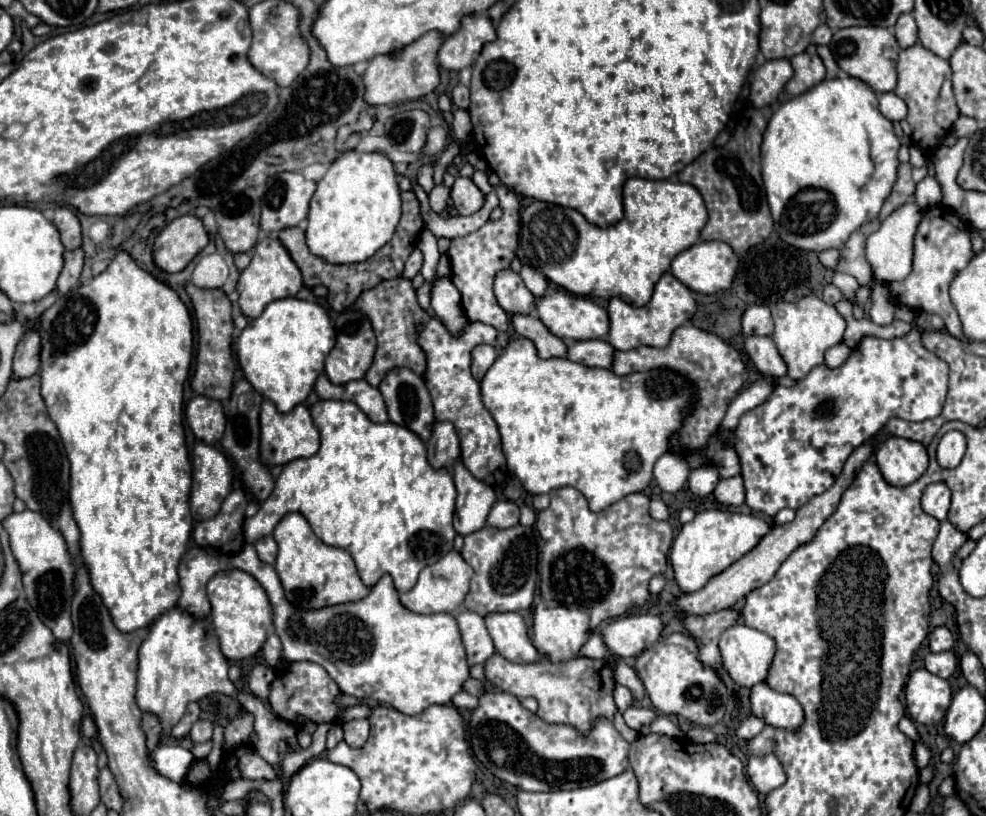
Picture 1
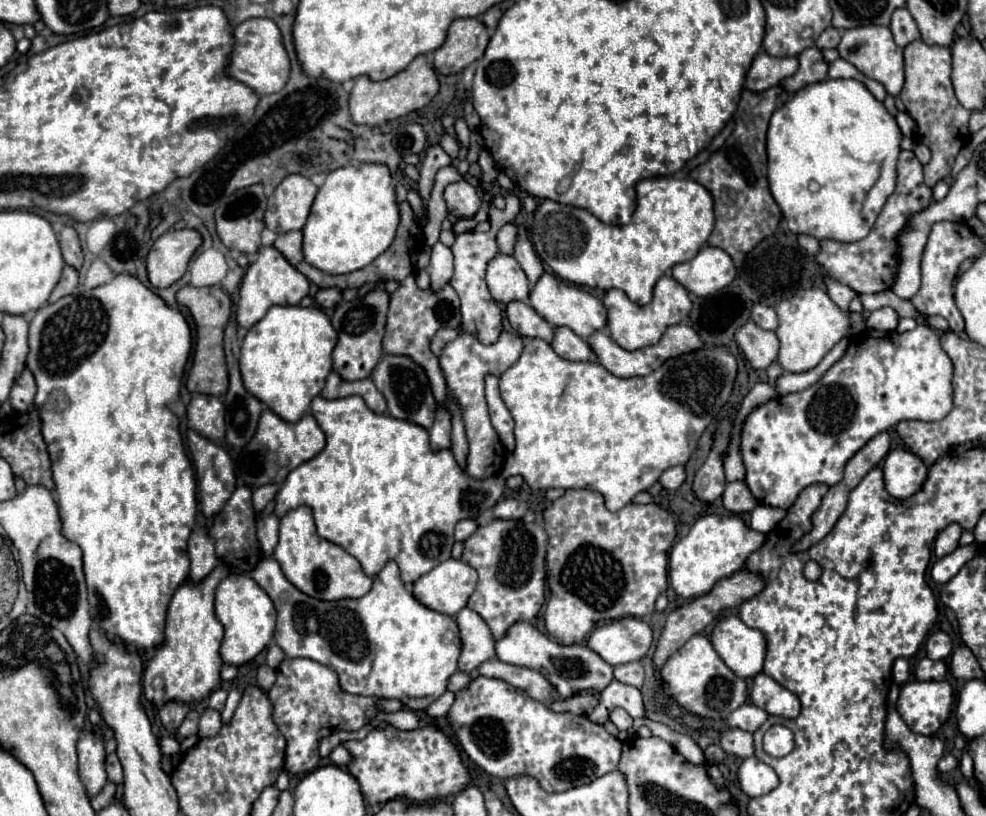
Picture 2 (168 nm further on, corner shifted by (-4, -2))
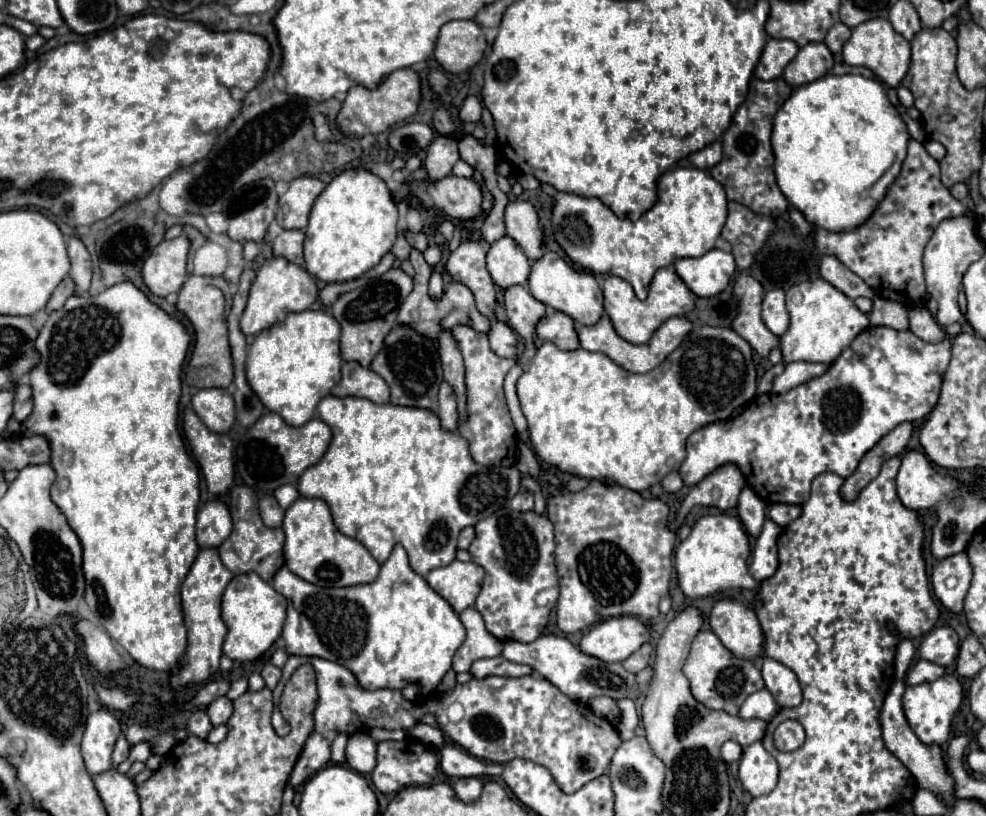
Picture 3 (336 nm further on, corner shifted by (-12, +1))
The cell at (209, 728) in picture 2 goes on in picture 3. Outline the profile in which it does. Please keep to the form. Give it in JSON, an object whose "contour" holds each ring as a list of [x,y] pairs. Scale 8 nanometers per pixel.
{"contour":[[[218,697],[208,705],[208,717],[212,725],[224,725],[232,715],[232,701],[228,697]]]}

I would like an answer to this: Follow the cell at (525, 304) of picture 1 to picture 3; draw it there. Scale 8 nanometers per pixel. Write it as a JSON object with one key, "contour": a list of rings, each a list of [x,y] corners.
{"contour":[[[502,237],[496,243],[492,243],[486,263],[498,287],[508,289],[512,285],[522,285],[522,287],[528,285],[528,275],[532,267],[524,251],[514,243],[514,239]]]}

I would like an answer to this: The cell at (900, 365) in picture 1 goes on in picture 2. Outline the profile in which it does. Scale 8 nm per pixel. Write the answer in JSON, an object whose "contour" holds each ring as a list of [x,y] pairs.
{"contour":[[[920,322],[914,330],[910,332],[904,332],[904,334],[898,334],[898,332],[878,332],[878,330],[864,330],[864,332],[858,332],[854,334],[850,340],[848,340],[848,348],[844,352],[844,356],[810,388],[802,390],[802,392],[794,392],[794,394],[786,394],[786,396],[780,396],[778,400],[768,400],[766,404],[758,406],[744,422],[744,428],[742,428],[742,440],[740,440],[740,454],[742,454],[742,462],[746,466],[746,484],[752,492],[752,496],[760,502],[760,504],[766,504],[766,506],[776,506],[776,508],[784,508],[788,510],[798,494],[802,492],[804,486],[810,486],[814,482],[824,482],[828,486],[834,486],[842,480],[842,470],[846,466],[846,462],[868,442],[872,440],[876,434],[896,426],[898,422],[902,420],[942,420],[952,408],[952,362],[950,358],[946,356],[946,352],[942,350],[940,346],[940,336],[936,330],[932,330],[928,324]]]}

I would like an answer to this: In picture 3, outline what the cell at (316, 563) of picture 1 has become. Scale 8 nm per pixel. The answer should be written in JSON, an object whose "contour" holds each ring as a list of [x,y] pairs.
{"contour":[[[298,497],[288,509],[286,509],[286,517],[284,517],[284,525],[282,525],[286,539],[284,539],[284,563],[286,567],[302,577],[304,581],[310,581],[318,587],[352,587],[352,585],[364,585],[364,583],[374,583],[374,579],[380,573],[380,565],[374,561],[374,557],[370,555],[370,551],[356,539],[342,535],[334,523],[332,523],[332,515],[328,505],[322,499],[304,499]]]}

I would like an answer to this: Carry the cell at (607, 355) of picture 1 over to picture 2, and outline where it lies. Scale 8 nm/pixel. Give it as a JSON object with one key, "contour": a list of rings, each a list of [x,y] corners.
{"contour":[[[560,326],[554,332],[554,340],[550,342],[550,346],[554,348],[554,352],[566,360],[596,360],[594,352],[590,350],[590,346],[586,344],[586,340],[582,340],[580,336],[576,336],[570,328]]]}

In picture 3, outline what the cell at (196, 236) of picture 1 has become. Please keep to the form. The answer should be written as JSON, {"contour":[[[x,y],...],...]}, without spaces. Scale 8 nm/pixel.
{"contour":[[[180,235],[170,241],[162,241],[154,253],[144,261],[142,277],[148,289],[158,295],[166,297],[182,287],[186,281],[186,259],[188,259],[190,239]]]}

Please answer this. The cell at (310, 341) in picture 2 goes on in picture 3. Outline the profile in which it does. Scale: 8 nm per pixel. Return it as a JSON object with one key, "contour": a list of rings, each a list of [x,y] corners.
{"contour":[[[326,311],[288,313],[284,321],[256,335],[248,349],[246,377],[260,401],[278,413],[288,425],[304,425],[312,419],[316,405],[340,377],[340,335],[338,321]]]}

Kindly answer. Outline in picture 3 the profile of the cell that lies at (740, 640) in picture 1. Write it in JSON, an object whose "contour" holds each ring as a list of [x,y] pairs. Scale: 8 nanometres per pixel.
{"contour":[[[722,599],[710,613],[710,627],[736,657],[754,661],[762,655],[762,629],[756,613],[732,599]]]}

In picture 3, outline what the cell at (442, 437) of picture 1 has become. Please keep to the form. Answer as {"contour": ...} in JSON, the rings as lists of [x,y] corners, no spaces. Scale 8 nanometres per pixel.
{"contour":[[[444,381],[440,385],[440,407],[438,407],[438,417],[442,423],[442,429],[446,431],[456,431],[458,429],[458,413],[456,413],[456,401],[454,401],[454,391],[450,385]]]}

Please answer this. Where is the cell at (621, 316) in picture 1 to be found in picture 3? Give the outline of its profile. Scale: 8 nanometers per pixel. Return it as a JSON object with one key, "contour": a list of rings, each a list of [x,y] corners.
{"contour":[[[670,265],[670,267],[660,269],[654,275],[646,301],[640,301],[634,295],[634,289],[628,281],[622,281],[620,277],[606,277],[606,281],[604,281],[604,309],[606,309],[608,317],[612,319],[616,333],[622,339],[638,345],[638,343],[646,343],[654,335],[654,329],[658,329],[658,325],[662,325],[662,321],[668,321],[670,317],[688,315],[694,309],[694,295],[686,287],[686,283],[676,275],[674,267]]]}

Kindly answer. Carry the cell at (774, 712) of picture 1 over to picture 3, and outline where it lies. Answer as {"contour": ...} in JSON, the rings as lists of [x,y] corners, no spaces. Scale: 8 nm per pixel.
{"contour":[[[764,657],[762,677],[764,677],[766,689],[772,693],[778,707],[782,707],[782,709],[784,707],[798,707],[802,703],[802,689],[798,685],[796,675],[780,661]]]}

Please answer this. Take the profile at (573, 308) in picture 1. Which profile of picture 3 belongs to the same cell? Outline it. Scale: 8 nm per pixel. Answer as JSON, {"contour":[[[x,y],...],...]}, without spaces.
{"contour":[[[546,251],[542,259],[532,263],[528,287],[530,287],[530,293],[538,301],[542,301],[546,307],[552,307],[554,311],[570,315],[580,325],[596,325],[604,315],[604,295],[602,295],[598,281],[594,279],[594,275],[570,267],[554,251]]]}

